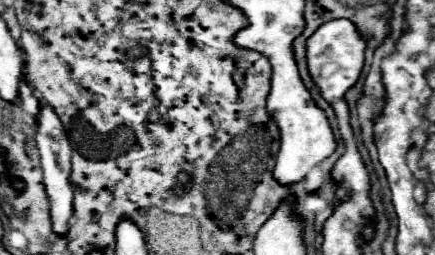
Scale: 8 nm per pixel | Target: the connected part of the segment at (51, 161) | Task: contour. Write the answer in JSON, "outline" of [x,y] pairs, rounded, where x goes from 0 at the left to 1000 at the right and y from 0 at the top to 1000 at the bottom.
{"outline":[[[99,416],[94,424],[94,447],[90,447],[90,486],[80,494],[85,502],[85,573],[90,573],[90,596],[94,596],[94,659],[99,659],[99,722],[103,722],[103,753],[108,753],[108,776],[117,792],[117,886],[122,886],[122,910],[131,925],[154,925],[159,910],[159,878],[163,878],[163,855],[168,855],[168,729],[163,729],[163,573],[159,573],[159,549],[149,533],[149,510],[140,494],[140,471],[126,455],[126,439],[113,424],[113,416]]]}

